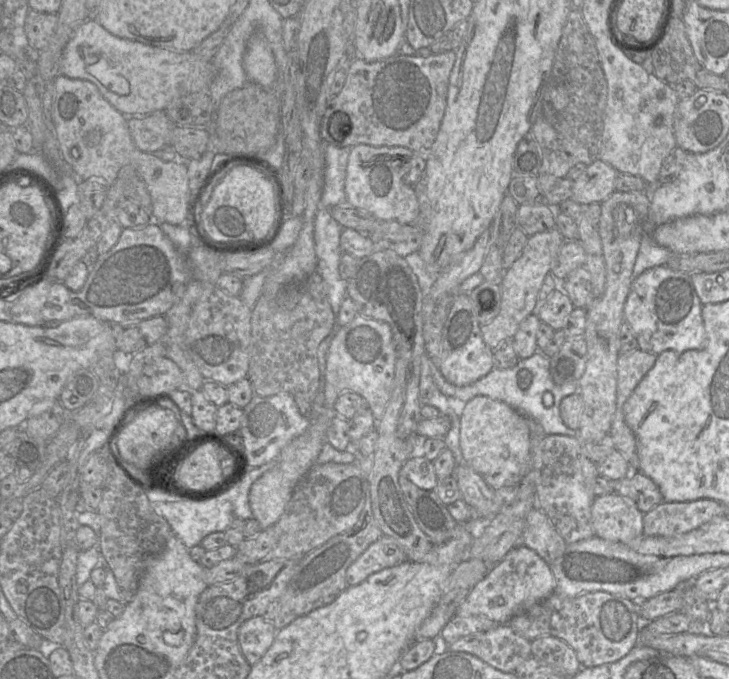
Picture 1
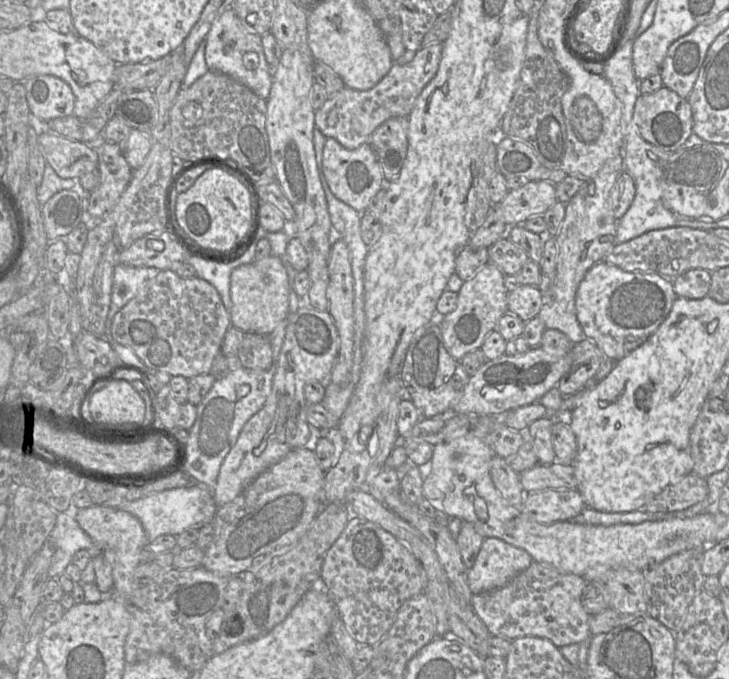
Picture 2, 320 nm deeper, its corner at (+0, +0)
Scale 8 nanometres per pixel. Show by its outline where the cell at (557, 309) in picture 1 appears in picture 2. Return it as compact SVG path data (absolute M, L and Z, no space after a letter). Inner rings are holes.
M521 284L508 293L507 313L524 322L536 317L542 305L543 295L538 287Z

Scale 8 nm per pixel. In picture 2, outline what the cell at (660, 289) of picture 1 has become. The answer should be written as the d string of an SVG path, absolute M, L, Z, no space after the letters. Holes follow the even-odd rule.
M604 261L593 265L575 298L578 322L605 358L618 361L643 344L668 317L677 298L672 280L648 272L628 272Z

